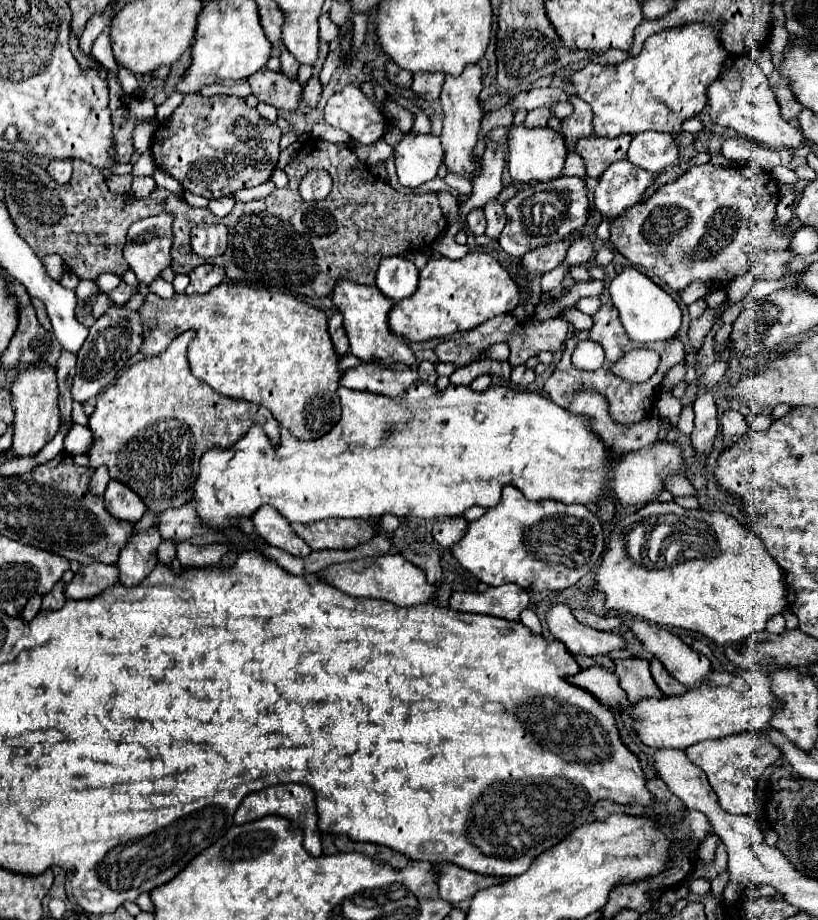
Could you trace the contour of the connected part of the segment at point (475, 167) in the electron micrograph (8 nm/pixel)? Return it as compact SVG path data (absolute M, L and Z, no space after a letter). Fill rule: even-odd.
M472 65L472 67L466 67L462 71L460 77L452 77L452 75L446 75L446 81L444 81L444 87L442 87L442 93L440 93L440 101L442 101L442 109L444 109L444 129L442 129L442 147L446 151L446 169L454 175L462 175L466 179L476 179L482 171L482 165L480 161L474 157L474 147L478 143L478 135L480 135L480 123L484 119L484 111L480 107L480 101L478 101L478 95L482 91L482 73L480 73L480 67L478 65Z

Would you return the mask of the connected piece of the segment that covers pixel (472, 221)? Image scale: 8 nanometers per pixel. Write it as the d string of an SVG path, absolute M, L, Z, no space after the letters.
M472 209L468 213L468 231L474 235L484 235L486 231L486 217L482 209Z

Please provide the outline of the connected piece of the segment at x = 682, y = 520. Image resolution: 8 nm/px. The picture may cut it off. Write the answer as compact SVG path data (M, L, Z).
M648 503L620 519L608 537L608 547L594 577L596 591L604 595L604 609L638 617L660 627L696 631L716 645L746 639L762 629L772 615L786 607L786 583L778 563L764 551L760 537L724 513L684 509L676 503Z

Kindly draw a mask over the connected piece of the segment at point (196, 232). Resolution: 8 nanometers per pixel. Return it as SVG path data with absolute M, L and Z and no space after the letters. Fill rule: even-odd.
M198 224L191 229L191 245L196 255L212 259L222 255L228 246L228 229L223 224Z

